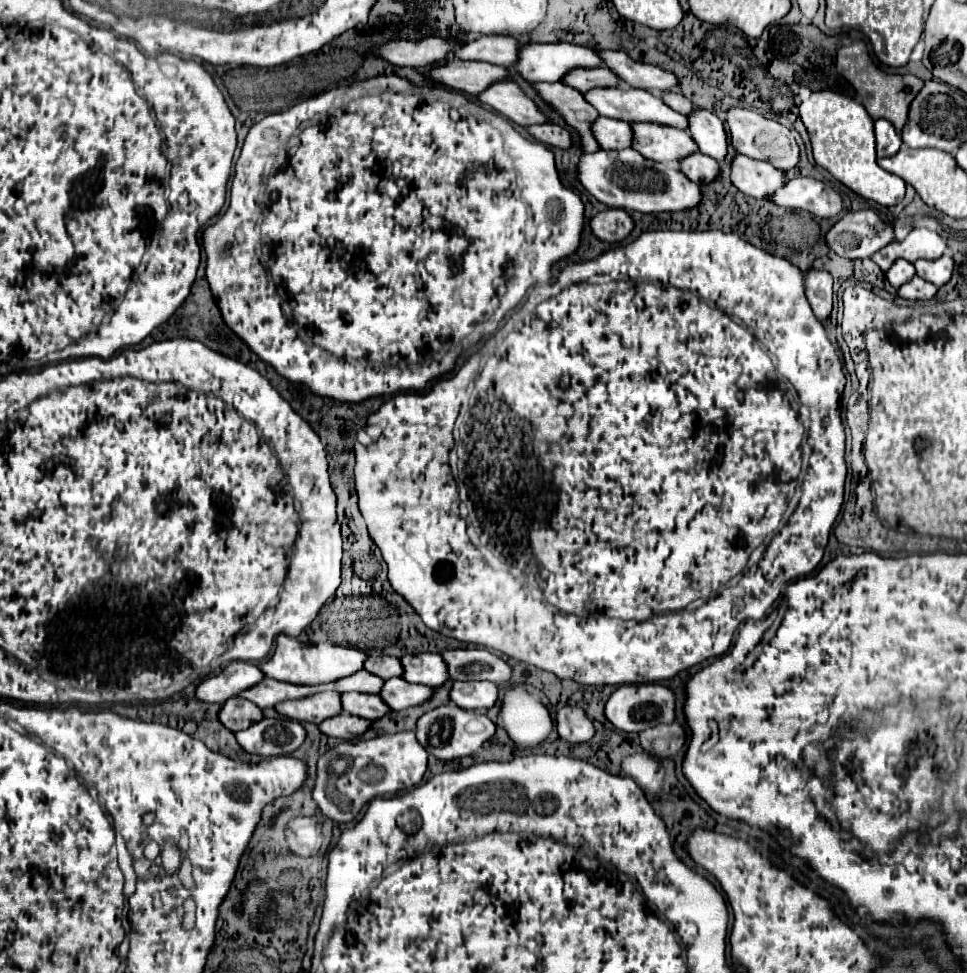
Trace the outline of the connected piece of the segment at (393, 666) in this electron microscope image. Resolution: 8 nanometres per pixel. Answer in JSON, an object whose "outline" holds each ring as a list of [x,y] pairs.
{"outline":[[[369,656],[365,660],[363,668],[371,674],[377,674],[383,680],[389,680],[393,676],[403,674],[403,666],[401,666],[399,658],[391,658],[391,656]]]}

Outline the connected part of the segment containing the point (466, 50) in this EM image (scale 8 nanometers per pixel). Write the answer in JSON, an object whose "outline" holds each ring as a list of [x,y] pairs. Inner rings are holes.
{"outline":[[[481,36],[475,42],[467,42],[465,46],[461,46],[455,52],[457,60],[479,60],[479,62],[489,62],[489,64],[497,64],[497,66],[513,66],[517,62],[517,40],[509,38],[509,36]]]}

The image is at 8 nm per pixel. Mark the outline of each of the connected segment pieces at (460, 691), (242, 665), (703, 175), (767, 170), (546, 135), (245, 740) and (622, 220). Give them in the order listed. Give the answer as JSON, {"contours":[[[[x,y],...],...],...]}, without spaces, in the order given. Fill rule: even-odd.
{"contours":[[[[453,682],[449,698],[461,710],[485,712],[497,702],[497,686],[493,682]]],[[[231,662],[219,674],[203,678],[195,690],[201,702],[223,704],[225,700],[237,696],[241,690],[255,686],[263,680],[263,672],[251,662]]],[[[689,154],[689,156],[681,158],[679,166],[681,166],[681,172],[691,182],[697,182],[697,184],[709,184],[719,174],[717,160],[705,156],[705,154]]],[[[737,152],[731,160],[731,182],[745,196],[767,198],[785,184],[785,174],[769,162],[753,160]]],[[[537,124],[537,126],[525,126],[525,130],[537,140],[547,146],[555,148],[569,148],[571,146],[571,134],[555,124]]],[[[275,716],[263,718],[261,722],[235,732],[235,738],[245,752],[271,758],[293,754],[305,740],[305,730],[291,718]]],[[[603,210],[603,212],[597,212],[591,220],[589,220],[589,226],[591,226],[591,232],[599,238],[599,240],[605,240],[605,242],[623,242],[631,230],[633,230],[633,220],[631,216],[625,212],[625,210]]]]}

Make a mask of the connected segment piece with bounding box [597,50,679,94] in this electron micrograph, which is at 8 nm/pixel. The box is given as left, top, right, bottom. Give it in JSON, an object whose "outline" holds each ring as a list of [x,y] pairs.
{"outline":[[[597,50],[597,54],[601,54],[601,60],[609,70],[613,70],[623,82],[627,82],[633,88],[661,94],[665,90],[677,90],[679,86],[679,80],[675,78],[675,74],[659,66],[635,62],[625,52]]]}

